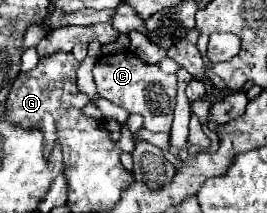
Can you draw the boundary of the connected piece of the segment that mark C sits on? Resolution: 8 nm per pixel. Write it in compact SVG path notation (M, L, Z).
M119 52L101 56L93 68L93 78L99 94L105 100L125 108L129 114L143 116L143 128L151 132L169 132L175 110L177 94L177 76L165 74L157 64L147 64L137 58L133 52Z

